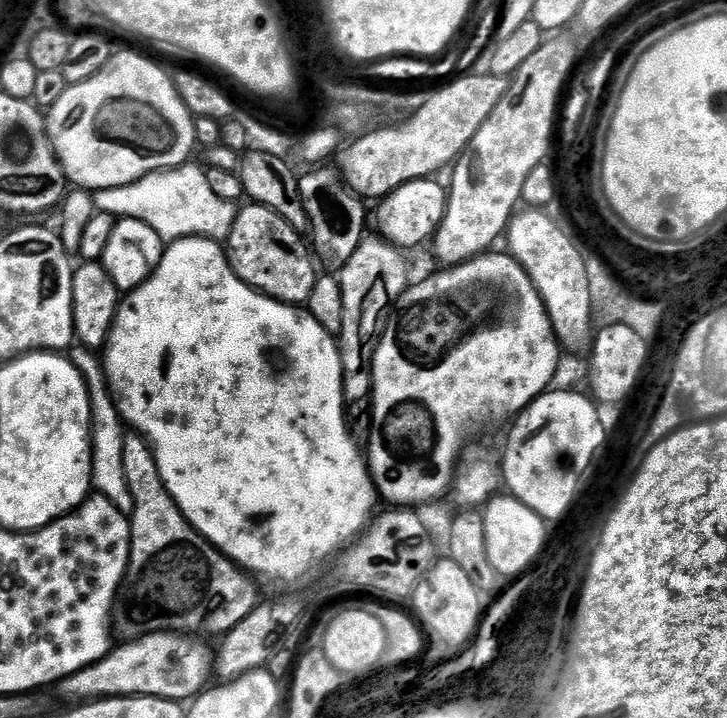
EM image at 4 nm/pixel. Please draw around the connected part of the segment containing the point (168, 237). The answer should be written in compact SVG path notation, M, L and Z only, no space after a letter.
M196 162L151 172L133 184L117 188L102 188L95 193L95 211L105 212L125 220L141 220L159 234L165 242L184 242L190 236L205 236L207 240L227 241L234 230L237 205L226 198L218 198L208 181L208 173Z

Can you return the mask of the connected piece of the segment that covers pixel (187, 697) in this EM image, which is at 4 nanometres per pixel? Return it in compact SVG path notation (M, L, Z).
M149 632L147 636L137 636L124 642L124 645L113 647L107 656L98 662L70 674L60 681L58 688L68 696L74 696L78 702L95 702L118 696L157 696L163 700L188 702L200 695L209 687L214 676L214 648L203 644L196 634L183 632Z

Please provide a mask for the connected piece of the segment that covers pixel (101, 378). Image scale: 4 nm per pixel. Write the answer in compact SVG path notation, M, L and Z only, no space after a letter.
M76 346L71 349L72 365L80 371L86 382L92 407L92 487L101 496L105 496L118 510L131 514L134 510L134 498L126 486L126 470L122 470L122 450L126 425L120 411L116 409L116 401L112 398L112 391L108 389L108 381L97 353L93 349Z

